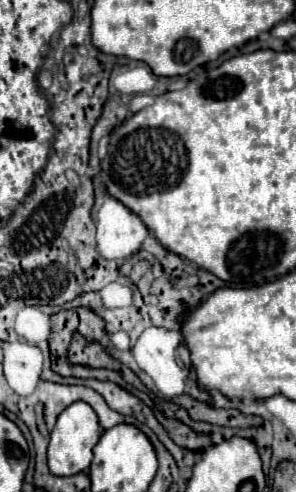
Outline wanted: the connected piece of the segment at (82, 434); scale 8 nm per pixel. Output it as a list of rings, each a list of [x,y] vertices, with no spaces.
[[[75,402],[69,408],[65,408],[57,418],[57,424],[51,432],[49,450],[47,450],[47,462],[49,462],[51,474],[73,476],[87,470],[93,458],[91,450],[97,444],[97,440],[99,440],[99,422],[93,408],[85,402]]]

